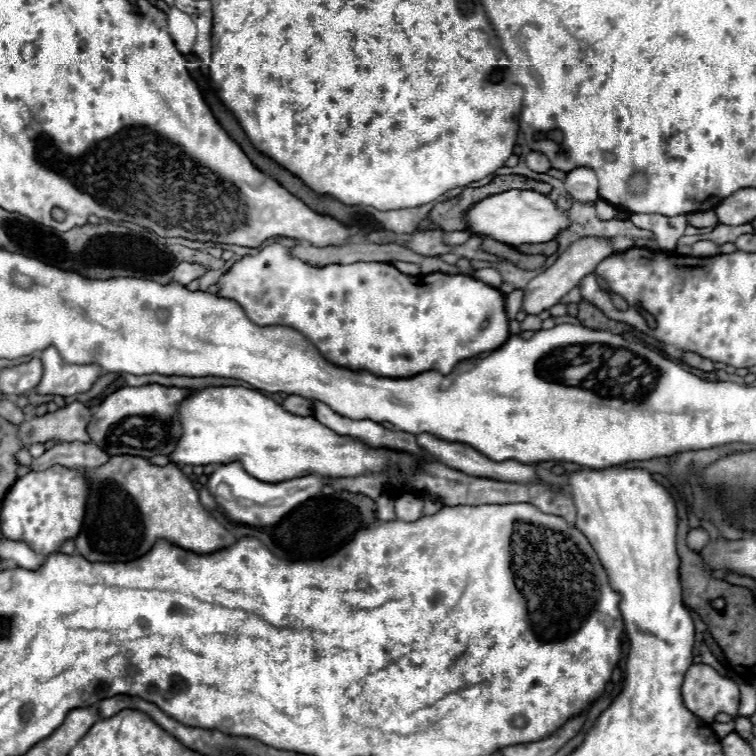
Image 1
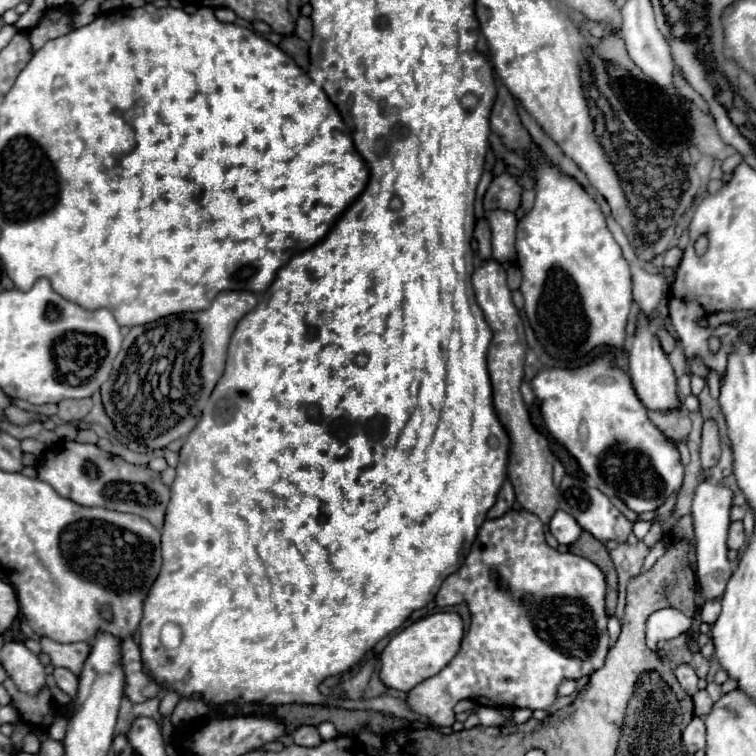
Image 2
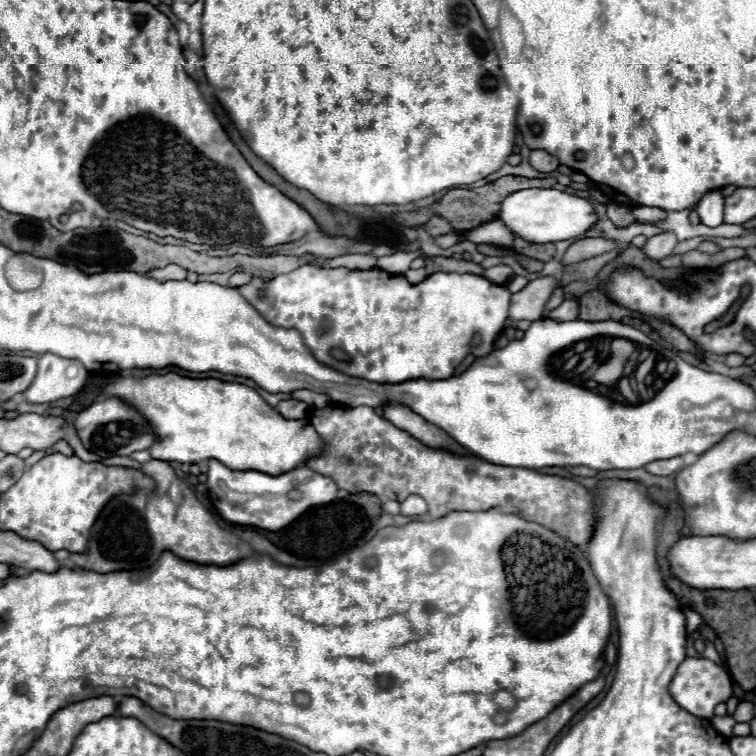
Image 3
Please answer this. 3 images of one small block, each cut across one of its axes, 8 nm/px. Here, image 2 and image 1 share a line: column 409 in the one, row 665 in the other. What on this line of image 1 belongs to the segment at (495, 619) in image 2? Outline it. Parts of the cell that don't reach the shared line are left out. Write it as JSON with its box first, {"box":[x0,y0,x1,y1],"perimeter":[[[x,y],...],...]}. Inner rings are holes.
{"box":[682,664,738,722],"perimeter":[[[692,664],[688,668],[682,684],[682,698],[684,706],[706,722],[712,722],[718,712],[726,712],[734,718],[738,716],[738,686],[706,664]]]}

